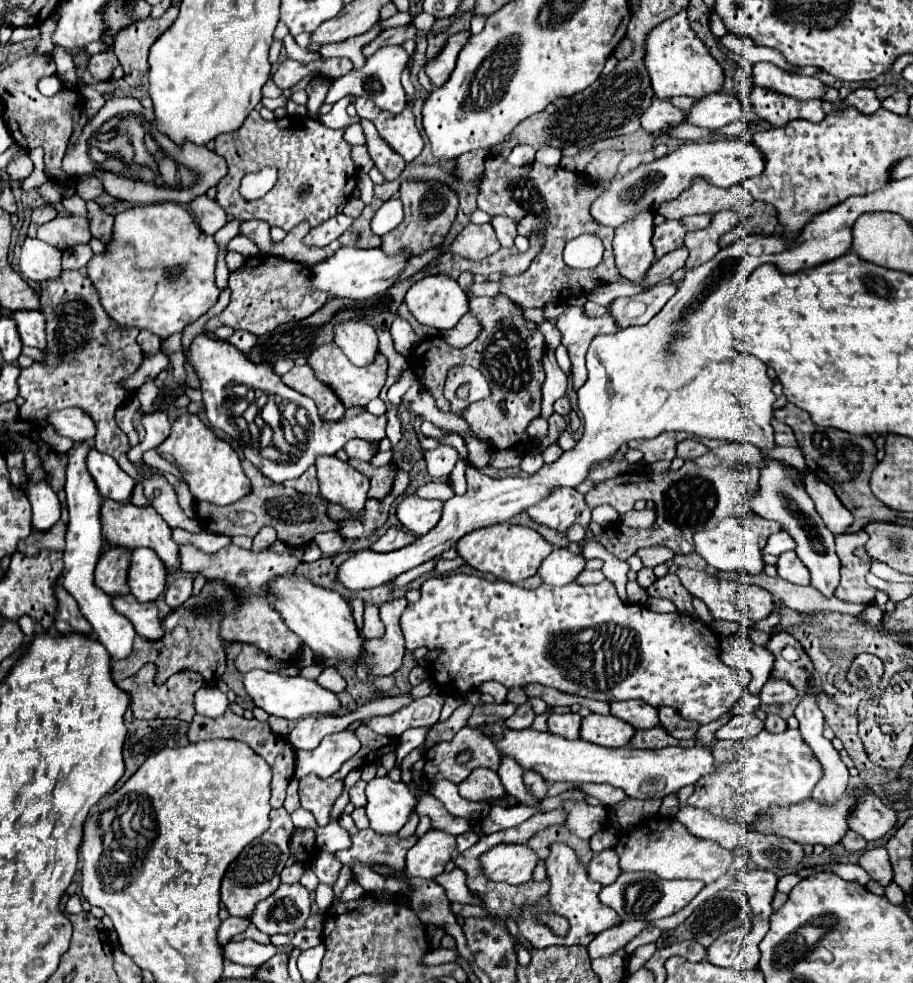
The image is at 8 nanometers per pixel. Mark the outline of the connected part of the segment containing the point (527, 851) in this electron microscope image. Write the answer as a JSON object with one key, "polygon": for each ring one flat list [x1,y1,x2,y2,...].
{"polygon":[[499,844,479,858,481,870,489,880,509,884,531,882,537,862,539,856,525,844]]}

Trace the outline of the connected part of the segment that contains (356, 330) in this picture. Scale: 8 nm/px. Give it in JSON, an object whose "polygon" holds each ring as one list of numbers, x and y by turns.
{"polygon":[[343,322,335,330,335,344,355,366,367,366,379,354,379,340,367,322]]}

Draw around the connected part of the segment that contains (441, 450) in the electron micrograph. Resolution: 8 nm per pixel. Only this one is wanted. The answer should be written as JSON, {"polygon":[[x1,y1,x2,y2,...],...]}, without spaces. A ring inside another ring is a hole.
{"polygon":[[439,446,435,450,425,450,423,458,427,462,427,470,431,476,445,478,451,474,457,462,457,450,453,446]]}

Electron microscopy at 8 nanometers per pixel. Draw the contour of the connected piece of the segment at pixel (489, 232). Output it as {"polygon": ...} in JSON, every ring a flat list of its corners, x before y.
{"polygon":[[467,224,457,236,455,240,445,248,439,246,441,252,451,252,451,254,459,254,467,260,483,260,487,256,491,256,493,252,497,252,501,248,501,244,497,242,495,230,491,224]]}

